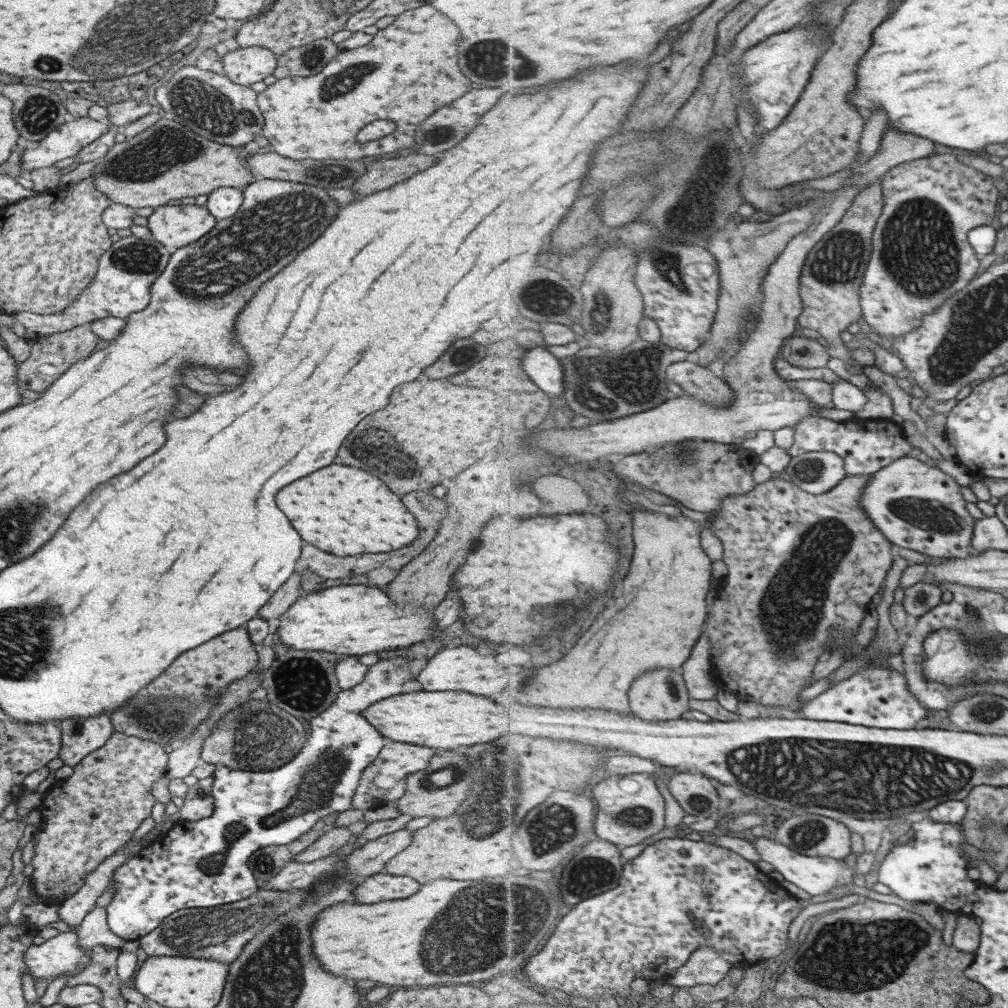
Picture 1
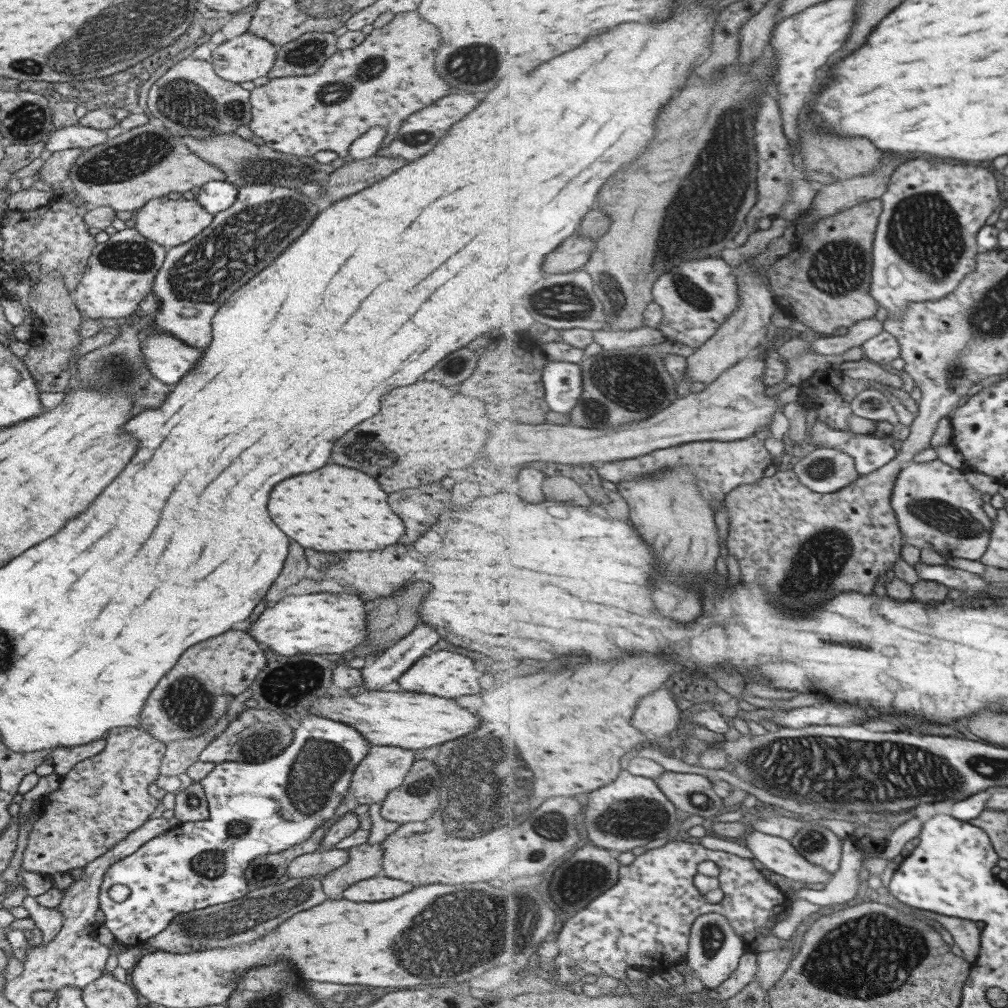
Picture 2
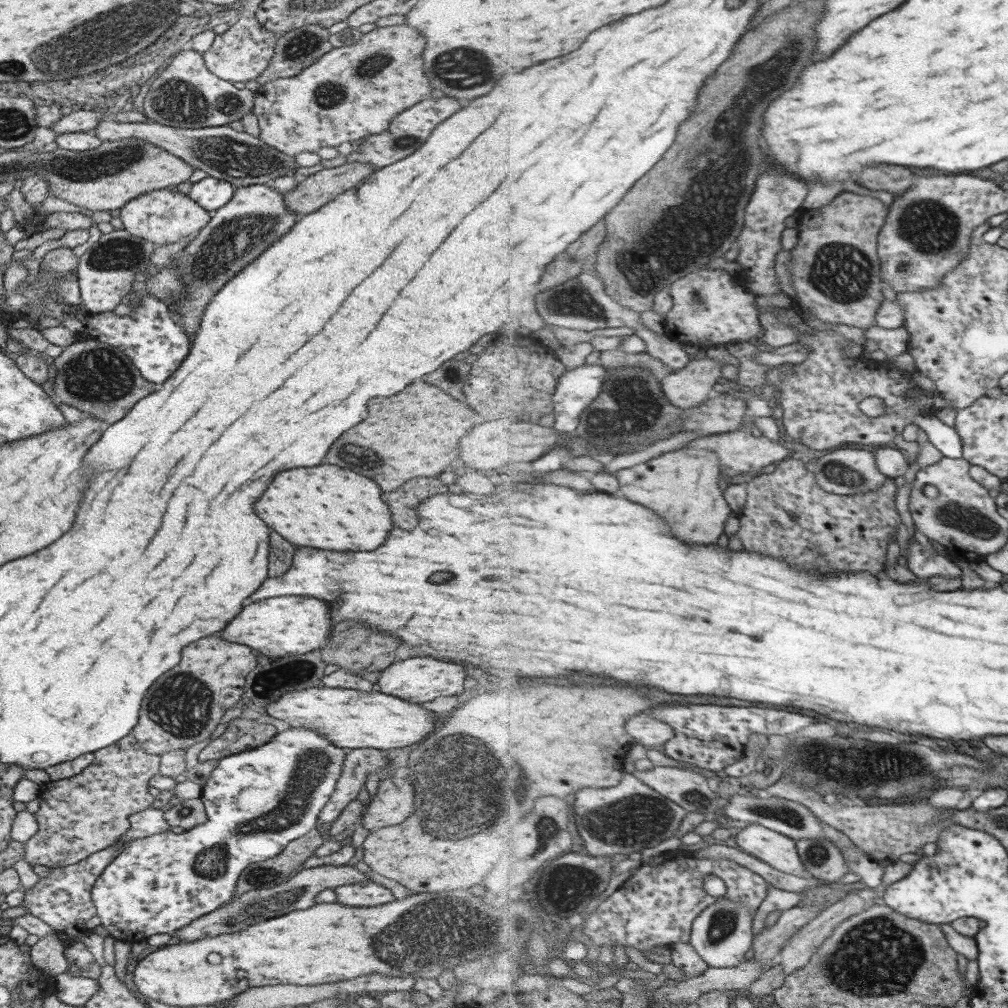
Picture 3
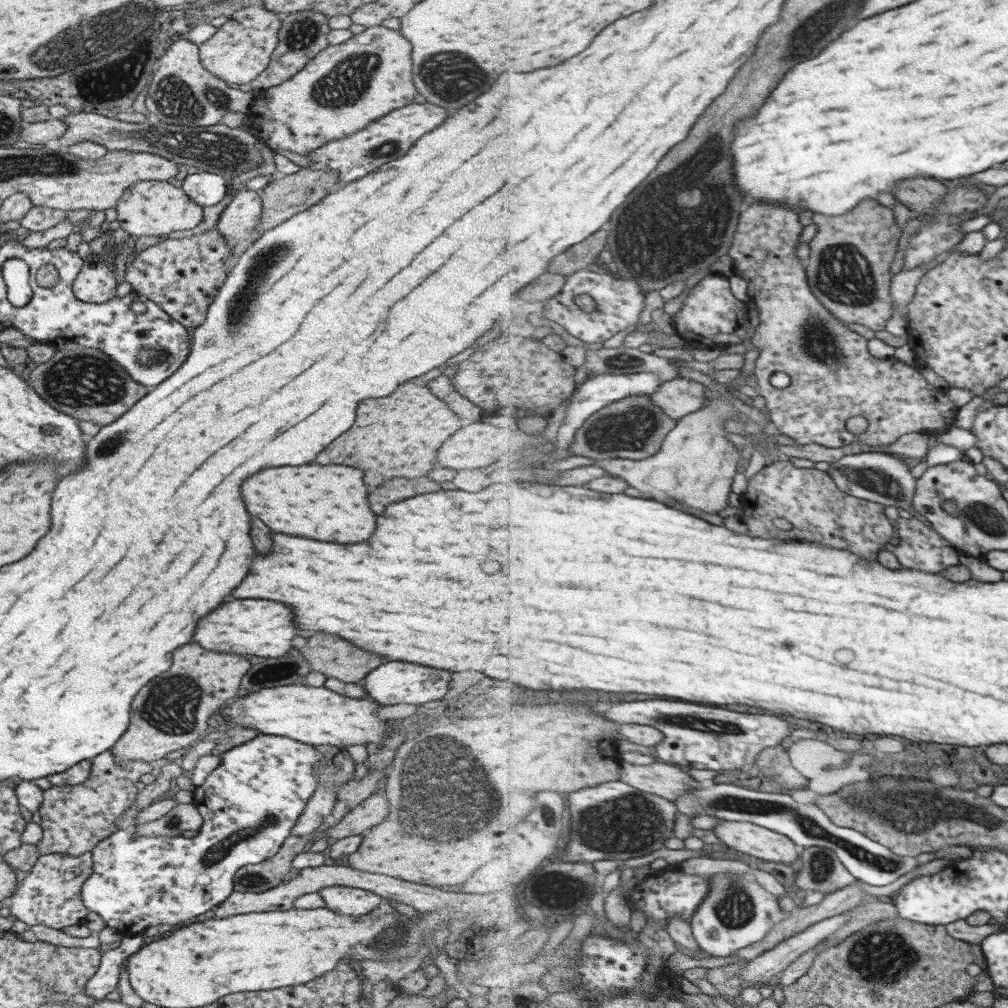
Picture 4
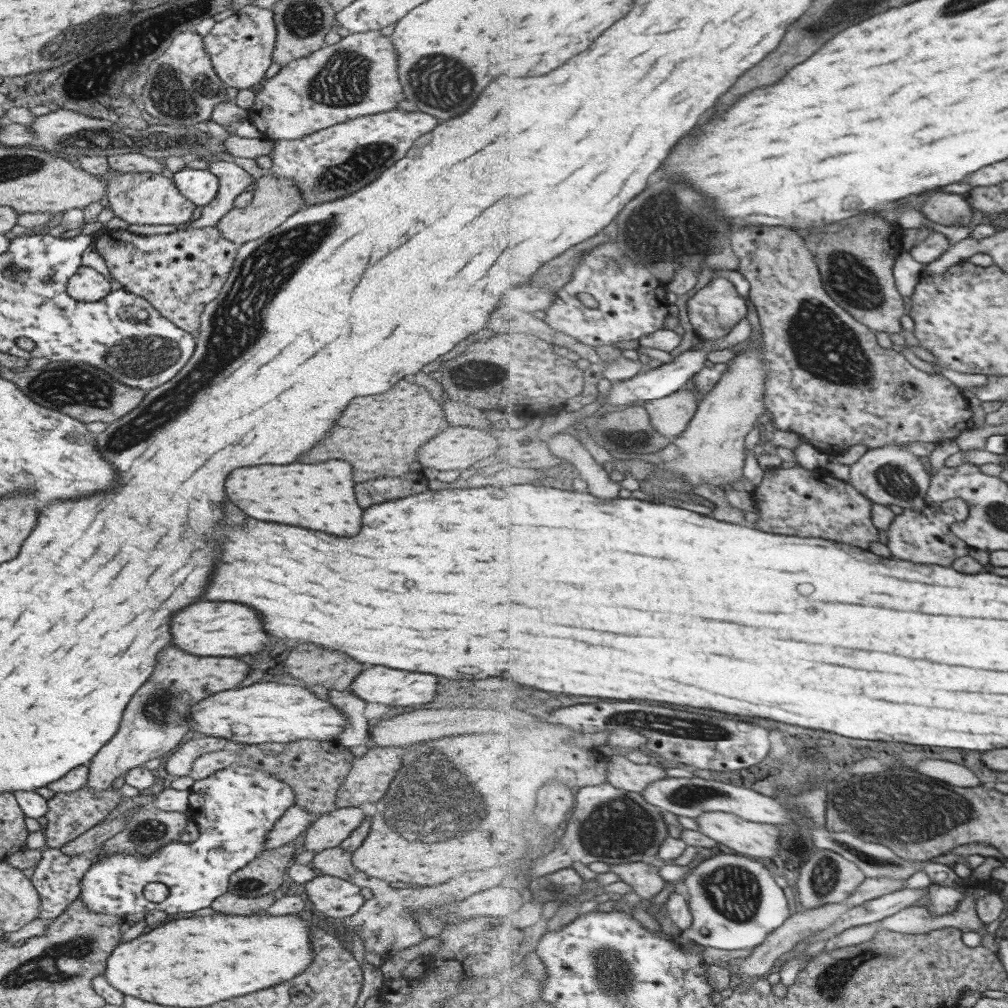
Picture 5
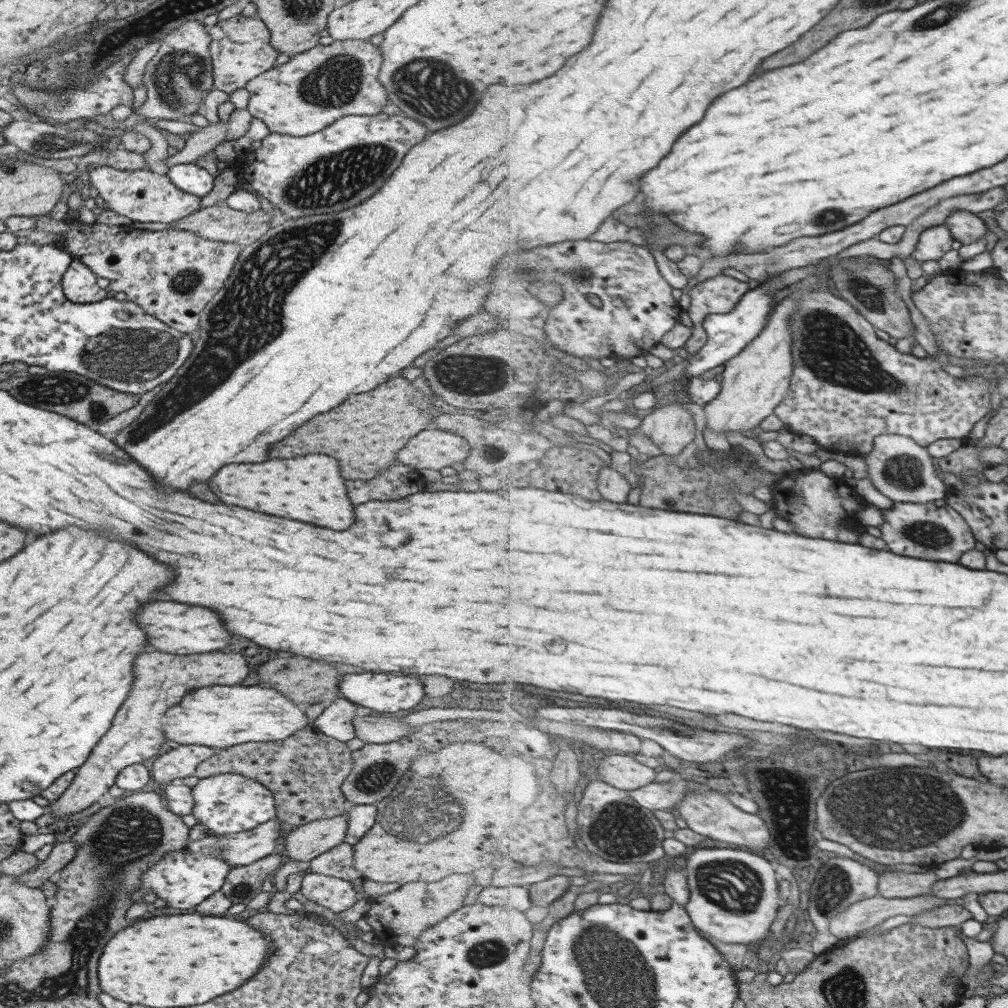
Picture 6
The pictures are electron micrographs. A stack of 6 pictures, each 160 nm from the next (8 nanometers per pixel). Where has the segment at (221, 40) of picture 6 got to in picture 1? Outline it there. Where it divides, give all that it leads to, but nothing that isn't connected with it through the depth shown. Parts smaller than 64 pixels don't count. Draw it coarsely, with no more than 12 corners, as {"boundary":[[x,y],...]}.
{"boundary":[[261,46],[224,54],[225,76],[250,86],[272,76],[277,58]]}

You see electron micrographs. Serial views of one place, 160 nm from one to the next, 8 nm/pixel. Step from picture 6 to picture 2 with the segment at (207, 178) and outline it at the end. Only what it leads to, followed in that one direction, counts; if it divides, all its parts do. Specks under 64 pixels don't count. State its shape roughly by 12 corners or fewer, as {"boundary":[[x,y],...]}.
{"boundary":[[225,180],[200,187],[196,199],[208,213],[230,209],[239,188]]}

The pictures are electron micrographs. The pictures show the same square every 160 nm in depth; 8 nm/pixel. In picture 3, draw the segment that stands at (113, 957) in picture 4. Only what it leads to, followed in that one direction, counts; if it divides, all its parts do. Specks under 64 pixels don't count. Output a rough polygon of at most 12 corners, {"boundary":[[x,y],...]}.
{"boundary":[[54,975],[52,994],[85,1006],[99,991],[97,979]]}

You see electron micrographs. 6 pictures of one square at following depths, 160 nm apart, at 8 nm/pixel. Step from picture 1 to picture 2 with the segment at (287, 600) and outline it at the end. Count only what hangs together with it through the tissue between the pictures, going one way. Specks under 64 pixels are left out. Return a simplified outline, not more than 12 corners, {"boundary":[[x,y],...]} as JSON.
{"boundary":[[290,542],[284,568],[264,596],[280,602],[305,578],[304,550]]}

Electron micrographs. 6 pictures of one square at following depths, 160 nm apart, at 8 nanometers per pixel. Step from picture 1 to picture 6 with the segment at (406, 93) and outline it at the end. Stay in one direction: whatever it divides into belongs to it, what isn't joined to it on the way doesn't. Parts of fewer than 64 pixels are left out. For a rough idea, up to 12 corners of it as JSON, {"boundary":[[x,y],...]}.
{"boundary":[[334,40],[247,82],[270,133],[388,104],[369,40]]}

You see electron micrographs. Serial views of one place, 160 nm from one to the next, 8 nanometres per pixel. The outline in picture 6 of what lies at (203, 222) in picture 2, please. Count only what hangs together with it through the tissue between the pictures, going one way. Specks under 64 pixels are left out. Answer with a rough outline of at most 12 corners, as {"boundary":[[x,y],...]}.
{"boundary":[[148,169],[89,170],[108,210],[173,223],[199,196]]}

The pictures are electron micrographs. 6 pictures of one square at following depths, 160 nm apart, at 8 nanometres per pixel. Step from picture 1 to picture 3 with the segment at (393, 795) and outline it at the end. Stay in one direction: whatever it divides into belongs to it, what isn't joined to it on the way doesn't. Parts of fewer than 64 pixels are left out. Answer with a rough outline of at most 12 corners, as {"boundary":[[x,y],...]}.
{"boundary":[[375,748],[347,750],[318,828],[356,800],[368,774],[388,764]]}

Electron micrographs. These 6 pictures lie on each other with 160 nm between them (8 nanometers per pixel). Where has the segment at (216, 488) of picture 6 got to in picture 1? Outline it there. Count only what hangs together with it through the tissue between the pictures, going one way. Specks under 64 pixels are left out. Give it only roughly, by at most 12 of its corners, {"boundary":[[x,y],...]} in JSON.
{"boundary":[[332,464],[276,502],[302,540],[336,556],[418,536],[380,478]]}

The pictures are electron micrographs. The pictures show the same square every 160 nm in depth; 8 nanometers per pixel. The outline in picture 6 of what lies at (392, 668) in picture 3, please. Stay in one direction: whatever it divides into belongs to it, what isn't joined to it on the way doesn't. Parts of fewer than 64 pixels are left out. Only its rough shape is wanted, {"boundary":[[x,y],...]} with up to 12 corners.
{"boundary":[[344,674],[339,694],[377,714],[411,712],[421,678]]}

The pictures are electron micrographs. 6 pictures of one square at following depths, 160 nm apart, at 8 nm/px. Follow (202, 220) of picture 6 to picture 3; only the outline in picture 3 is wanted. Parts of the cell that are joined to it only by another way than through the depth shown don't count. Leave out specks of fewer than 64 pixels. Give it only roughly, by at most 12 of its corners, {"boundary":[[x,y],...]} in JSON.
{"boundary":[[320,169],[283,194],[286,209],[315,212],[376,169]]}

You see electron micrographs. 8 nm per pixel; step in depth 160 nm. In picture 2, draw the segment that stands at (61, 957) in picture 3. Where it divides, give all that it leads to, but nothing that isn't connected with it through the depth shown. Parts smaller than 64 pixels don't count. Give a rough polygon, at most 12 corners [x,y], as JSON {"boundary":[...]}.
{"boundary":[[26,896],[22,908],[42,931],[42,944],[58,935],[64,917]]}

